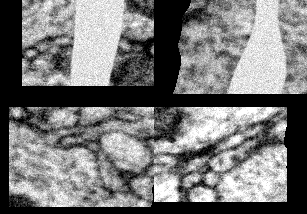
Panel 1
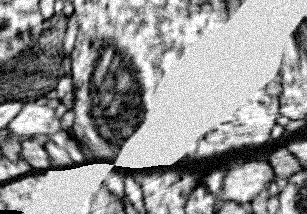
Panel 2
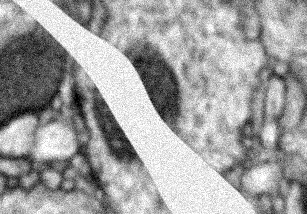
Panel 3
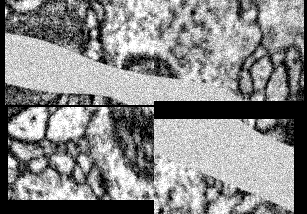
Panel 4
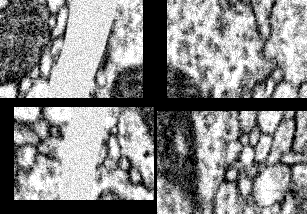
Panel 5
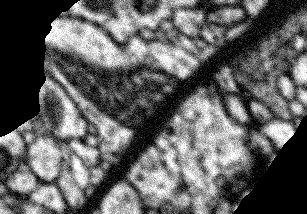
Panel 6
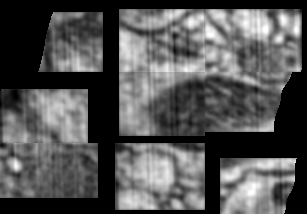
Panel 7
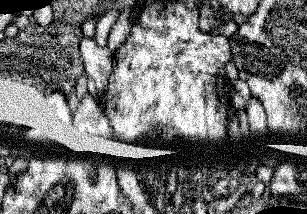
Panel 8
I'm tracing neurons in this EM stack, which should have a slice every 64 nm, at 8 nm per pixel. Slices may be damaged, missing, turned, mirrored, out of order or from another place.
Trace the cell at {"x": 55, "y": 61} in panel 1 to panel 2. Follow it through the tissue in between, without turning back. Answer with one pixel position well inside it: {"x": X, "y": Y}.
{"x": 47, "y": 2}

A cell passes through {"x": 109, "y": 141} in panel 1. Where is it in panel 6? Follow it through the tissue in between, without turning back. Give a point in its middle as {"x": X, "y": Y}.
{"x": 43, "y": 154}

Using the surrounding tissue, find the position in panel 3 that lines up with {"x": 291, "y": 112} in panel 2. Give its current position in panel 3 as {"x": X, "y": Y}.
{"x": 276, "y": 51}

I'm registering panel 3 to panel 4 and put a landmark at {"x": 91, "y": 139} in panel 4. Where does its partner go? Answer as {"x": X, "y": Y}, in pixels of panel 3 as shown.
{"x": 84, "y": 156}

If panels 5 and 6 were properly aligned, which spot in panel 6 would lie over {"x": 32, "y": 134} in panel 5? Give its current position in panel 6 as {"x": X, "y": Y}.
{"x": 216, "y": 21}

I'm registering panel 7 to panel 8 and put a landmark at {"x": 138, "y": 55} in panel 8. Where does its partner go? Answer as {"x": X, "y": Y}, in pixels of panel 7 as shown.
{"x": 70, "y": 125}

